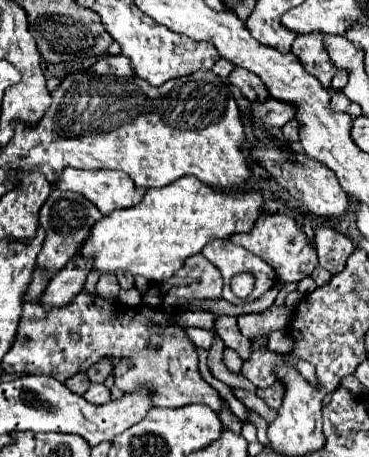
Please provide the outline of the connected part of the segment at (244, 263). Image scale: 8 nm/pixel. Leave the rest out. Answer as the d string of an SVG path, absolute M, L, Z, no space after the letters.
M214 240L202 250L202 254L222 272L224 294L230 294L230 296L226 296L230 302L240 302L230 292L230 280L234 274L248 272L254 276L256 282L254 282L254 290L247 297L248 301L258 300L266 290L270 290L276 284L276 274L274 274L272 266L268 266L262 258L248 252L246 248L232 244L230 240Z

